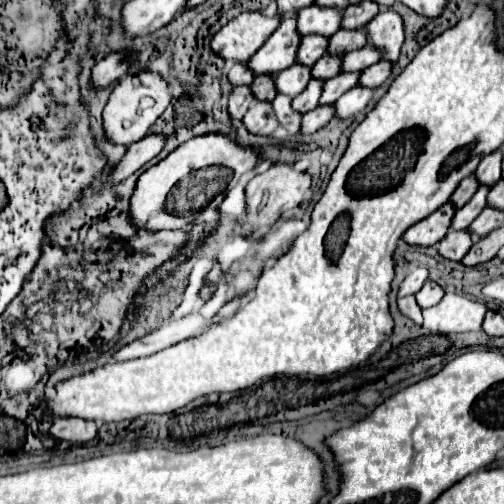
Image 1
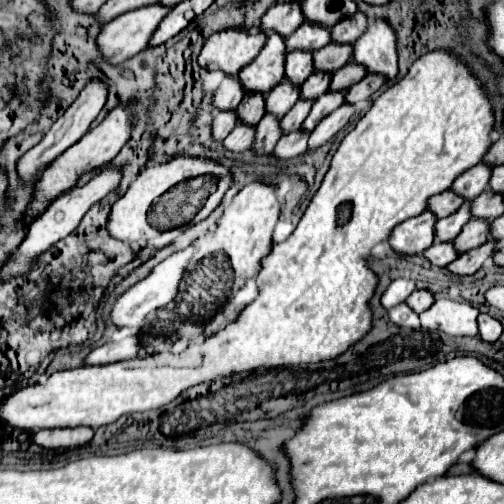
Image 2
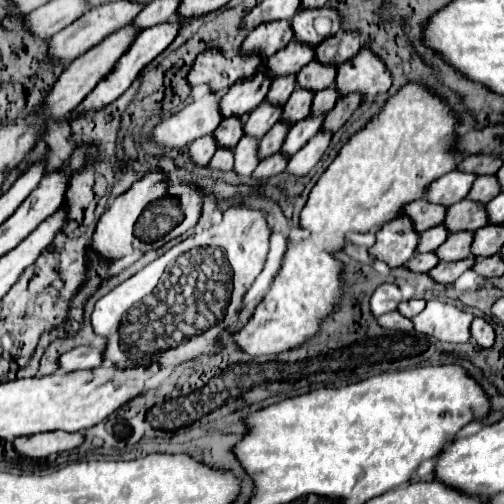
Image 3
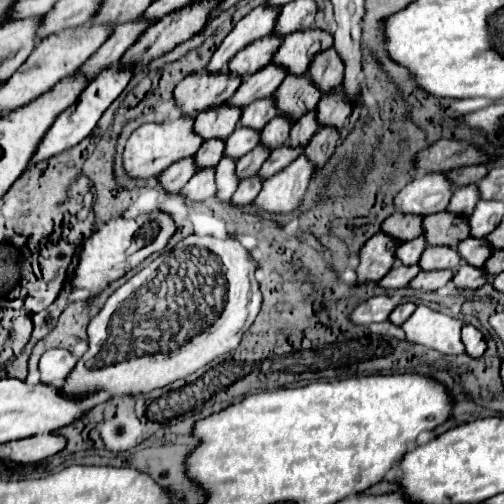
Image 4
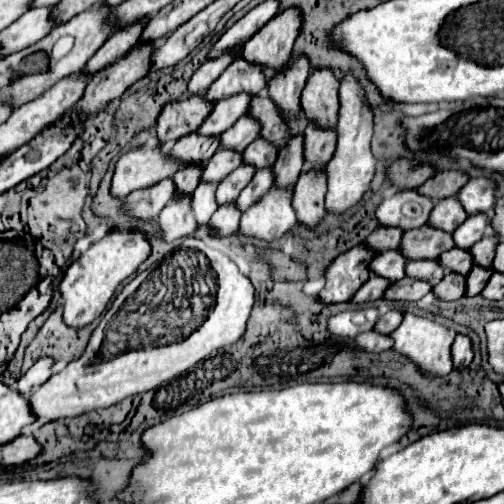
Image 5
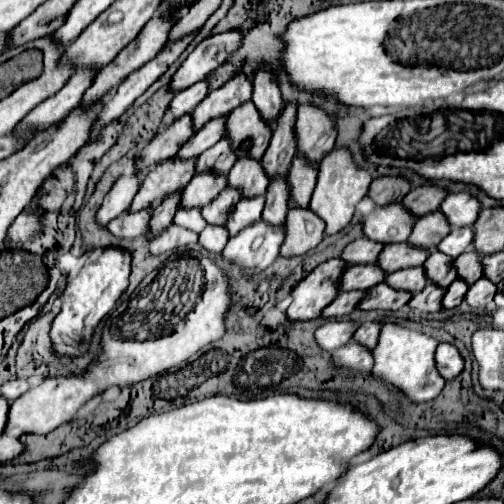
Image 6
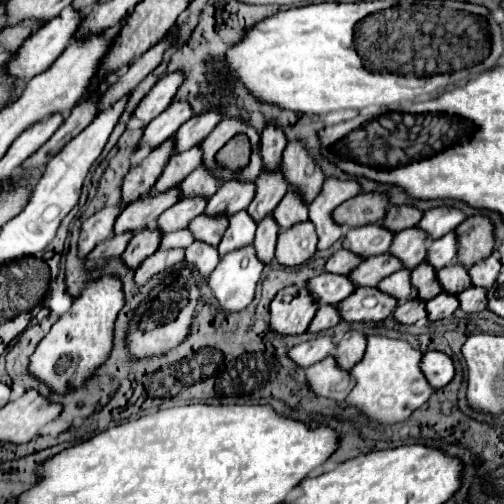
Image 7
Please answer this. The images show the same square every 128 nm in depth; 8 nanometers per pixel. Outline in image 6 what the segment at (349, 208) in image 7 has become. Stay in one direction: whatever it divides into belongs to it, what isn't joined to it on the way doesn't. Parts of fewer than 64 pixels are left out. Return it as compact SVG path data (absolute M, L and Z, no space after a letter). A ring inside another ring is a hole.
M378 176L370 184L370 198L378 204L390 204L390 202L400 202L408 192L410 192L410 182L404 176Z

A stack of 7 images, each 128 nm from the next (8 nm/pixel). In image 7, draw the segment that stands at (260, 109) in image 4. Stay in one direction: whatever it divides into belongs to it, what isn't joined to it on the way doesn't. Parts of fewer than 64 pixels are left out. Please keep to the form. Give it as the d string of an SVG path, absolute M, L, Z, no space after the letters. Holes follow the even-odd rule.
M200 164L196 170L192 170L180 184L182 188L182 198L186 196L212 196L220 186L220 180L214 176L214 172L206 166Z

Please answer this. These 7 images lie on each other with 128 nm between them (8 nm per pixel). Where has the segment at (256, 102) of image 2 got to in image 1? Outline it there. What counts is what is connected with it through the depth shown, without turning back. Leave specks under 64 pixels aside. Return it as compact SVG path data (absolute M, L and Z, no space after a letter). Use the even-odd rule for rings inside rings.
M258 74L252 82L252 92L258 100L268 100L272 102L276 96L276 84L274 84L274 76L272 74Z

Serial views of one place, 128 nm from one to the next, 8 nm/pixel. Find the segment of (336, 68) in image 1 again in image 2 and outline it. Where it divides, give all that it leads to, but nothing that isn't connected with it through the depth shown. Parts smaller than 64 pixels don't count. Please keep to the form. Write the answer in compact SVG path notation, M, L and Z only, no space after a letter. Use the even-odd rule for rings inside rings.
M314 72L304 84L302 84L302 98L316 98L320 94L324 94L330 86L332 74L330 72Z

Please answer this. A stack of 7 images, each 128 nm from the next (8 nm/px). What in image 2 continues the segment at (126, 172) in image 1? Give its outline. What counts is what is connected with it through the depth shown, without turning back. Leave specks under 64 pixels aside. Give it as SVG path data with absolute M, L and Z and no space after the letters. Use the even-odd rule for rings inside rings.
M122 166L102 168L88 184L84 184L82 188L72 188L72 190L66 192L64 196L60 196L60 200L52 202L52 204L46 208L46 212L44 212L42 216L38 216L38 220L34 220L34 224L30 226L28 236L26 236L26 240L22 242L16 260L12 260L12 262L4 268L4 274L6 274L6 276L24 274L24 272L32 266L32 262L34 262L44 250L48 250L54 242L58 242L58 240L66 238L70 232L74 232L74 230L78 228L80 220L84 218L84 214L90 210L90 206L94 206L96 202L100 202L102 198L106 198L110 192L114 192L114 190L120 186L122 176L124 176Z

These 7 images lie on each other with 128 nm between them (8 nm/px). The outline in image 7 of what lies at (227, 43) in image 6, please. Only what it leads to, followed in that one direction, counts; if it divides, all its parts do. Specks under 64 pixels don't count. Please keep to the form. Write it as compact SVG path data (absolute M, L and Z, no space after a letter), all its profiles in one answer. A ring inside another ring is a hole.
M176 70L176 72L168 72L166 76L162 76L158 80L158 84L146 94L146 98L140 102L140 106L136 108L134 116L150 122L152 118L156 118L160 112L164 112L168 108L168 104L172 102L172 98L176 96L176 90L182 86L184 82L184 70Z

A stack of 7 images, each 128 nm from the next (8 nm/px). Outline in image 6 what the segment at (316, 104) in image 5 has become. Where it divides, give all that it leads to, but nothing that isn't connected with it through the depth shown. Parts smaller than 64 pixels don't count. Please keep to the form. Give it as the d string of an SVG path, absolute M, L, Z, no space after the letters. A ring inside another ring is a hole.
M300 104L298 116L296 116L296 142L298 152L304 152L304 156L312 162L320 162L328 150L334 148L336 142L336 118L330 116L326 110L314 106L314 104Z

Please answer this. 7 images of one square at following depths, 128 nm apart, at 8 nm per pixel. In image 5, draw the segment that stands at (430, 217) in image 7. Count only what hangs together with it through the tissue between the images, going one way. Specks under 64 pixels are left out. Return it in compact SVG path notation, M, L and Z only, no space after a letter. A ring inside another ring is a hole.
M470 178L456 198L462 202L466 214L492 212L496 204L496 188L498 184L490 178Z

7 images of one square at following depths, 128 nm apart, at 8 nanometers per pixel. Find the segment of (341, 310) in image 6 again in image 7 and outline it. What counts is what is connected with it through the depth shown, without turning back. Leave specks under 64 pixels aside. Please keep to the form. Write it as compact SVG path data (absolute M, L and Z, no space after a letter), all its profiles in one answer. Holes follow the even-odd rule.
M320 304L318 314L314 316L314 320L312 320L308 332L316 334L316 332L320 332L320 330L326 330L326 328L336 326L340 320L342 320L342 318L340 318L338 306L334 306L334 304Z

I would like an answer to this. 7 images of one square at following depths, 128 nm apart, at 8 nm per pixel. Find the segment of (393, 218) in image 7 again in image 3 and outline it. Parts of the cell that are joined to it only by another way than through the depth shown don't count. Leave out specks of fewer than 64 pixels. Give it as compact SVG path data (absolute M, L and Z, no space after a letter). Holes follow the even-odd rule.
M472 154L466 156L460 162L462 172L472 172L472 174L496 174L502 166L502 158L500 156L488 156L488 154Z

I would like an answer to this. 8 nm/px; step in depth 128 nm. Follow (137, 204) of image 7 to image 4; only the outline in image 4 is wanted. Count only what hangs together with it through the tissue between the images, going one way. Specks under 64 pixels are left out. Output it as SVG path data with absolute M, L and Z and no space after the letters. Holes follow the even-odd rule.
M226 102L216 108L202 110L196 116L196 128L198 128L196 132L200 132L204 140L228 138L234 132L240 116L242 116L242 108L226 104Z

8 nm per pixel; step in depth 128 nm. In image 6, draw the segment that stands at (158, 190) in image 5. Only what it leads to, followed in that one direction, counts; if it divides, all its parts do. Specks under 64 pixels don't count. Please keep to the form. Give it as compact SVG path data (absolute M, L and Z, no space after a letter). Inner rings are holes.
M154 204L146 206L144 210L140 212L122 212L118 218L110 220L108 222L108 230L114 234L114 236L120 236L120 238L136 238L136 236L144 236L148 232L148 224L150 224L150 218L152 218L152 212L154 212Z

